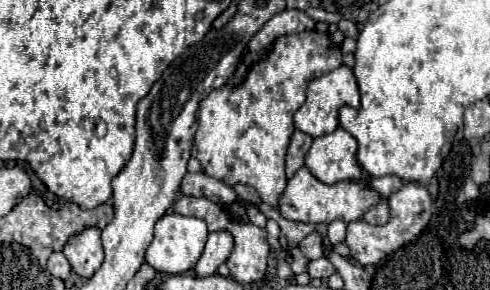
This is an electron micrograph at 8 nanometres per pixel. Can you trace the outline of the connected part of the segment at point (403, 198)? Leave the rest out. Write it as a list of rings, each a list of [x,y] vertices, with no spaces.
[[[407,182],[399,192],[391,194],[387,198],[387,202],[389,202],[389,214],[391,214],[387,224],[373,226],[373,224],[367,224],[363,220],[355,220],[355,222],[347,224],[347,238],[345,240],[347,240],[347,246],[351,250],[353,260],[359,262],[361,266],[377,264],[387,254],[409,244],[411,240],[415,240],[431,218],[431,196],[429,196],[427,188],[421,186],[419,182]]]

